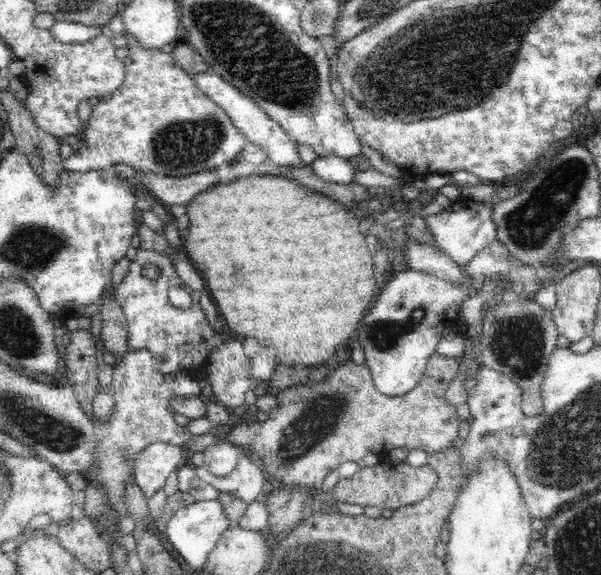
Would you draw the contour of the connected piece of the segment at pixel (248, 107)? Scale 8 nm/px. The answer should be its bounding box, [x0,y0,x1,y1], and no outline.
[194,71,307,168]

